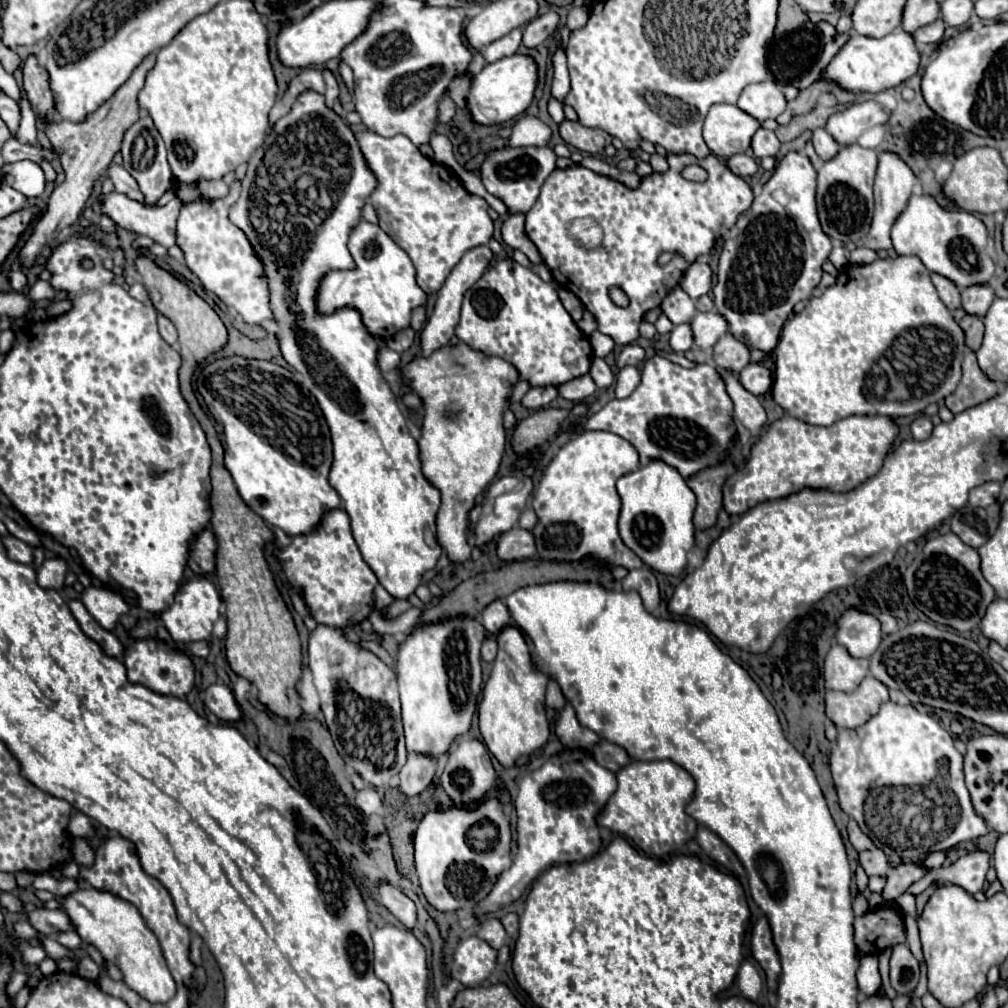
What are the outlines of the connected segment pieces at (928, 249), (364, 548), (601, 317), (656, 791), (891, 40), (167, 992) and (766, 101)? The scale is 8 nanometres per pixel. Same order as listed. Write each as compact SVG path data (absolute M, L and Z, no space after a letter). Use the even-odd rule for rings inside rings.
M911 195L905 211L893 223L891 241L893 241L893 249L899 255L917 255L929 271L935 271L935 273L955 281L955 285L959 285L959 289L965 289L965 287L975 285L975 283L987 283L987 281L991 281L993 271L995 271L993 261L989 259L989 255L985 251L985 247L987 247L987 227L985 227L985 223L979 221L971 213L949 211L947 207L939 205L935 201L935 197L931 197L931 195Z
M307 91L297 97L291 113L275 123L263 143L261 155L249 159L241 197L231 207L229 219L247 233L251 245L255 245L255 253L259 253L267 265L271 309L275 309L275 321L283 331L279 335L281 353L301 375L301 383L315 395L331 429L333 465L329 483L339 493L343 509L351 519L355 543L367 565L375 571L379 583L393 597L407 599L419 585L419 575L433 569L443 555L443 547L435 535L435 517L441 495L423 475L417 441L409 435L407 421L397 407L395 395L375 365L381 341L363 329L355 309L339 309L339 313L315 317L315 285L319 285L319 277L323 277L327 269L355 267L347 249L347 237L351 225L361 219L361 207L373 189L375 175L367 169L349 125L335 115L335 111L327 109L321 95Z
M669 153L667 161L669 161L669 171L663 175L651 173L651 175L643 177L639 189L629 189L623 183L619 183L611 177L597 175L581 165L567 167L567 169L555 169L551 173L551 177L547 177L547 181L543 183L537 203L527 211L525 233L539 249L553 279L563 289L569 289L571 293L575 293L581 299L581 303L597 317L599 333L609 335L617 345L629 345L639 337L639 323L641 323L643 313L661 305L661 301L681 283L687 267L699 255L709 253L715 239L723 237L735 225L737 217L745 209L749 209L749 205L753 201L751 187L741 177L733 175L729 171L729 167L725 163L721 163L715 155L697 159L687 153L685 155ZM687 165L701 165L709 173L707 181L693 183L693 181L683 179L681 171ZM579 217L593 217L599 223L599 227L603 231L603 249L601 251L583 249L581 245L577 245L577 241L571 237L571 233L567 233L567 225ZM663 251L671 251L671 253L675 253L675 257L667 265L657 265L657 257ZM611 285L619 285L627 293L627 297L631 301L627 309L617 307L609 299L607 289Z
M631 761L631 763L623 765L615 773L615 777L617 777L619 787L611 795L607 805L599 811L599 815L597 815L599 827L607 827L615 833L625 835L649 857L663 857L667 853L673 853L675 849L685 845L695 835L697 823L685 813L685 805L691 801L693 791L695 791L695 781L683 767L679 767L673 761Z
M897 29L895 33L889 33L881 39L865 37L865 35L851 35L847 45L833 57L833 61L823 69L821 77L837 81L843 89L849 89L853 93L865 91L865 93L879 93L891 87L901 85L909 77L913 77L919 69L921 55L917 51L915 39L911 33Z
M77 889L65 899L63 909L69 913L79 937L87 943L93 943L101 951L105 961L123 969L125 983L133 991L137 991L151 1003L167 1003L175 997L177 985L165 965L159 941L131 903L97 889Z
M767 79L761 83L747 85L747 89L743 89L737 101L737 107L763 123L765 119L775 119L777 115L781 115L787 107L787 99L777 87L777 83Z

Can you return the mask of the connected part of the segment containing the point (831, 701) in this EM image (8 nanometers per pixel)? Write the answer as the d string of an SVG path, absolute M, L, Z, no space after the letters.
M867 675L853 693L827 691L825 693L825 715L837 725L837 729L855 729L869 721L879 711L879 705L889 699L889 689Z

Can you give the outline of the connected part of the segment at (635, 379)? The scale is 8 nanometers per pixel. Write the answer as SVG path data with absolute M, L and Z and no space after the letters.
M637 367L621 369L619 375L617 375L617 387L615 387L617 399L629 397L633 393L633 389L639 385L639 381L641 381L641 373L639 373Z

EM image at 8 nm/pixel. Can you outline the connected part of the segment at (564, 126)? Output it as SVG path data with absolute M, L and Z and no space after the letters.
M567 119L559 125L559 131L567 145L573 145L579 151L589 153L589 155L605 155L605 147L612 143L613 139L601 129L589 129Z

